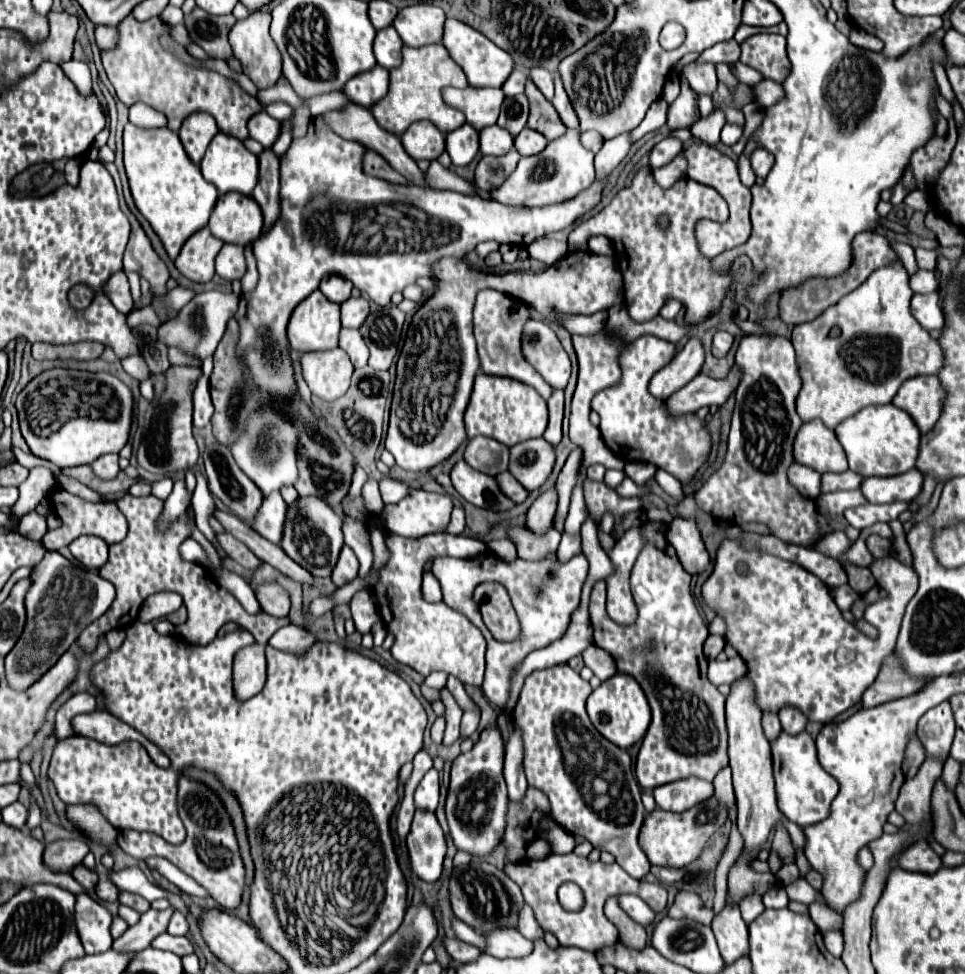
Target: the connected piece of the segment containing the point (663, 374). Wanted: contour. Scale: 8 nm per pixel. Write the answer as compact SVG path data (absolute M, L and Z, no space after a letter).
M690 338L688 344L674 356L674 360L652 376L648 391L658 400L666 400L676 390L686 386L700 372L702 364L704 348L698 338Z

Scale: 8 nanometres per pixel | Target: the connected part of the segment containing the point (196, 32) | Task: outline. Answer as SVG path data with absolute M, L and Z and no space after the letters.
M194 8L192 14L184 16L184 24L190 32L192 42L204 48L210 58L224 60L228 60L228 56L232 54L232 48L228 44L228 32L234 26L234 22L236 22L234 14L214 16L200 8Z

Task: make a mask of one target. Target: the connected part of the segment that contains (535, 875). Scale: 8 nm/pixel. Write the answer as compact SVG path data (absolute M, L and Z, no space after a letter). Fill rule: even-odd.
M550 854L544 860L524 860L518 864L510 864L504 868L504 872L520 886L524 900L532 906L534 916L538 920L538 924L544 930L550 930L556 934L558 942L562 946L576 946L582 950L590 950L596 952L602 946L610 946L612 942L618 940L618 930L616 926L604 916L602 908L604 902L608 898L608 888L622 888L620 892L634 892L640 898L644 898L648 902L648 906L654 912L660 912L666 908L666 888L660 884L650 884L650 882L640 882L634 880L632 876L628 876L616 862L614 864L604 864L604 862L588 862L582 856L576 854ZM562 882L576 882L582 886L584 896L586 896L586 906L580 912L566 912L556 896L556 890Z

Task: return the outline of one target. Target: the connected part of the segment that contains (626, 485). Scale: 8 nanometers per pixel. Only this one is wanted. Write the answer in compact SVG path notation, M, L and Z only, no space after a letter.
M624 480L618 488L616 488L616 492L620 494L620 496L650 496L650 488L648 486L638 486L634 480Z

